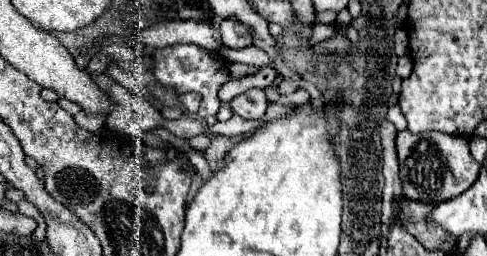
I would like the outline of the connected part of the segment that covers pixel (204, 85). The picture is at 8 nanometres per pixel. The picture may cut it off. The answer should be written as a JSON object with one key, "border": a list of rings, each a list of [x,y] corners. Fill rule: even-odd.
{"border":[[[174,44],[174,46],[166,46],[162,50],[150,50],[150,58],[154,64],[154,76],[156,82],[176,90],[178,94],[184,92],[198,92],[202,96],[200,100],[200,110],[198,116],[206,118],[206,116],[216,116],[218,106],[220,106],[220,98],[218,92],[220,88],[232,80],[228,64],[222,60],[218,60],[216,56],[212,56],[208,50],[194,46],[194,44]]]}

